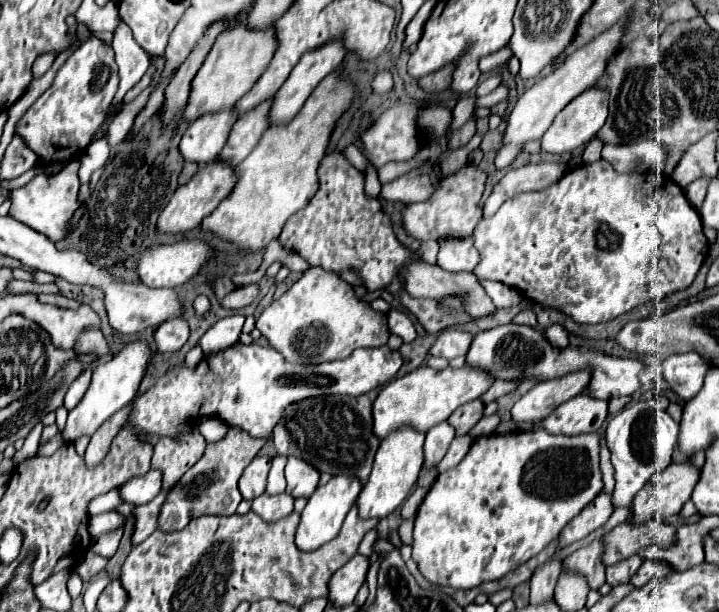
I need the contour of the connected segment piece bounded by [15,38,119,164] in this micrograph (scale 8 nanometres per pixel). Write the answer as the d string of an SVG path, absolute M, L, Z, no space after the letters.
M89 38L67 58L53 84L21 116L15 134L21 136L45 164L71 160L73 154L85 150L95 138L95 132L107 118L117 88L119 72L113 60L113 48L99 38Z

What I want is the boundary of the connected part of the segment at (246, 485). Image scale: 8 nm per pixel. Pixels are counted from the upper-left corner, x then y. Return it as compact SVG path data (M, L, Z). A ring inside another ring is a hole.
M257 456L243 472L239 480L239 492L243 500L253 500L265 492L267 484L267 474L269 474L271 462L267 456Z

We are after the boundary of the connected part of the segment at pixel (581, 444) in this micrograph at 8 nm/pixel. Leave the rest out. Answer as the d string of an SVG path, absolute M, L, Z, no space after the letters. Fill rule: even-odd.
M543 428L535 432L517 430L475 438L467 456L435 480L419 506L413 530L413 560L419 572L435 586L467 590L487 580L499 580L537 556L603 490L599 442L601 436L597 432L555 436Z

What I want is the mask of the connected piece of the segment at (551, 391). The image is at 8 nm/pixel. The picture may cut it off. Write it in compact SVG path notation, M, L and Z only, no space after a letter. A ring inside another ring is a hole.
M591 368L571 372L553 380L543 380L531 388L519 402L515 402L511 414L515 422L543 420L563 402L579 396L591 380Z

